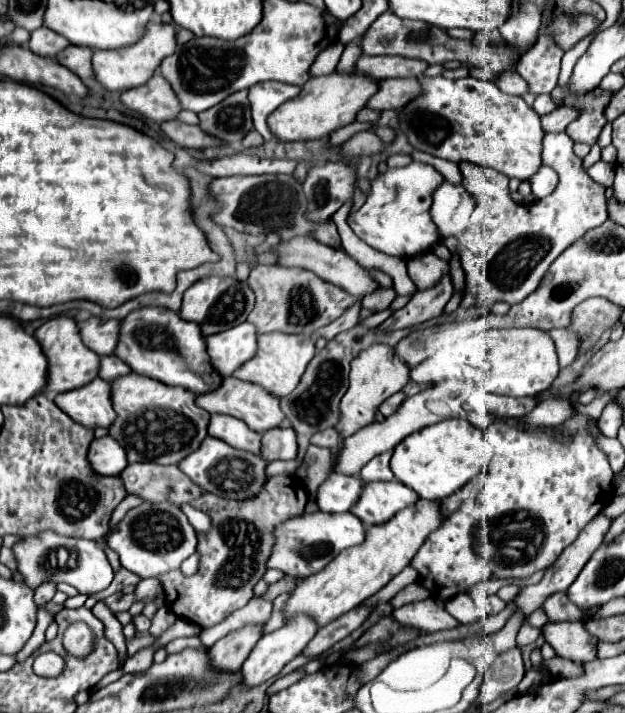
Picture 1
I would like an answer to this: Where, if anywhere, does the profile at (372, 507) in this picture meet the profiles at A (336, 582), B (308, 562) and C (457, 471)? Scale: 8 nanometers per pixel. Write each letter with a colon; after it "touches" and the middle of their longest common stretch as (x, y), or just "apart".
A: touches (394, 515)
B: touches (358, 518)
C: touches (408, 487)

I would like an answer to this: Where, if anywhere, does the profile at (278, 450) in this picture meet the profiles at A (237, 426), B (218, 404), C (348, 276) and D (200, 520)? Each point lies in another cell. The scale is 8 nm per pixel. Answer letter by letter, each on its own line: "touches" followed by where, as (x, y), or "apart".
A: touches (261, 444)
B: touches (270, 428)
C: apart
D: apart

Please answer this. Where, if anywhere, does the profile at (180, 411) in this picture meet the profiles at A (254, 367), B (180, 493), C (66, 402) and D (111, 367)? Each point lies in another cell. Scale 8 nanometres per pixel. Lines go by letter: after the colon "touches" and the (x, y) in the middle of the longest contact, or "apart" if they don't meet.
A: apart
B: touches (152, 461)
C: touches (112, 405)
D: touches (120, 375)

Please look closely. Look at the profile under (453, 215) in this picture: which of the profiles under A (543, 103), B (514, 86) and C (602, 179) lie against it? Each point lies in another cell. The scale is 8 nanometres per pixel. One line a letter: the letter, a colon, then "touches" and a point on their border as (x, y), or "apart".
A: apart
B: apart
C: apart

